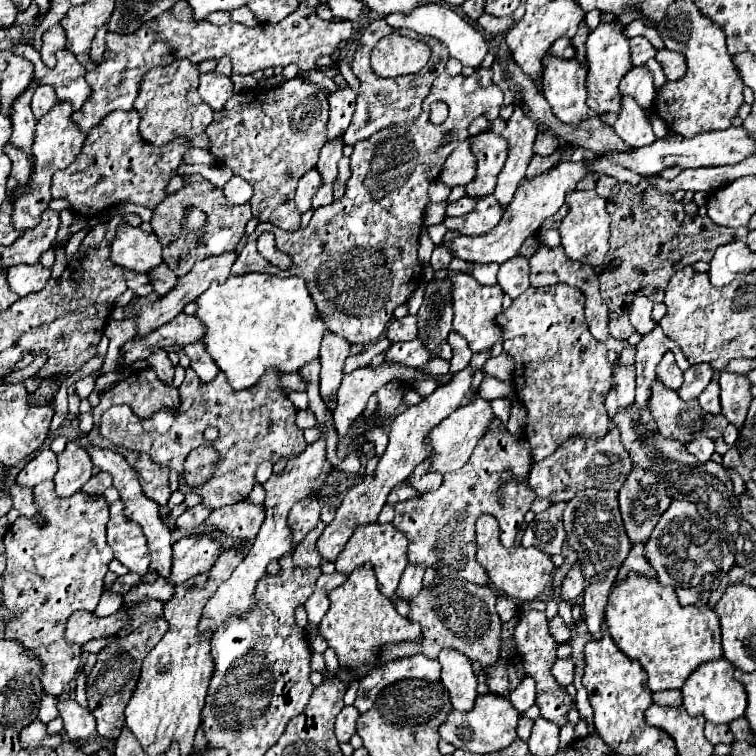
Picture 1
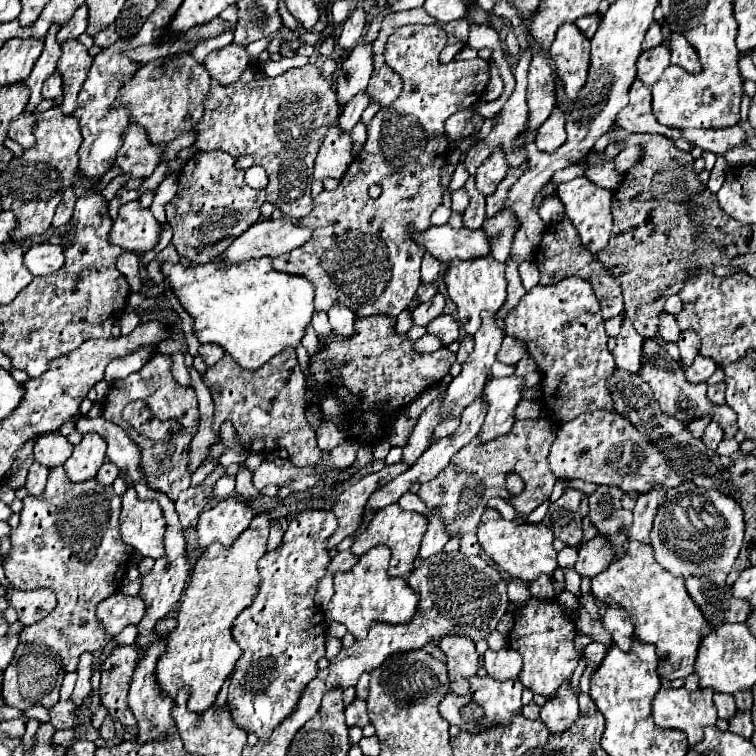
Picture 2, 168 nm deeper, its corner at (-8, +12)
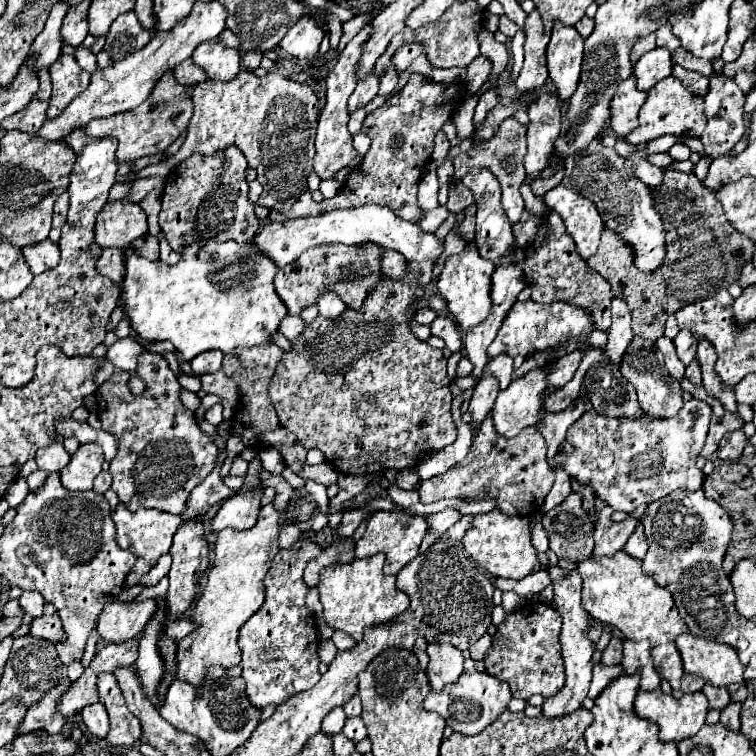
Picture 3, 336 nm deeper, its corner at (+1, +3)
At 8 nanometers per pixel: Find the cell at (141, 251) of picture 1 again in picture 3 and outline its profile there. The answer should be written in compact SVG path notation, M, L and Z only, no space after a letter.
M132 201L106 203L96 215L96 243L102 249L126 249L146 231L146 213Z

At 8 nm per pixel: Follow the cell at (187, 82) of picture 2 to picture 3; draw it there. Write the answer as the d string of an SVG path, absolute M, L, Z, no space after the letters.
M166 71L164 77L156 83L156 89L144 101L140 107L128 113L118 113L116 117L104 117L90 121L86 125L86 135L88 137L116 137L118 139L118 149L116 149L116 159L118 163L134 163L140 157L146 155L156 155L160 151L166 151L182 131L186 131L188 121L192 117L192 99L188 97L186 87L178 85L174 79L172 71Z

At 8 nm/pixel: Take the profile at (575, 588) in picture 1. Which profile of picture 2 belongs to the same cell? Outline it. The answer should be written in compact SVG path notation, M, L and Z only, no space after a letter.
M601 536L589 540L579 548L579 558L575 564L575 572L579 576L593 578L599 572L603 572L611 564L611 548L609 542Z

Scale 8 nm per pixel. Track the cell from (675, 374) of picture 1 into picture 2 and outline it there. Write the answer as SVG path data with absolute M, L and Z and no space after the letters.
M689 330L681 332L677 346L679 346L679 354L681 354L679 362L681 362L683 370L687 370L693 364L693 358L697 356L697 344L699 344L699 340L697 340L695 332L689 332Z

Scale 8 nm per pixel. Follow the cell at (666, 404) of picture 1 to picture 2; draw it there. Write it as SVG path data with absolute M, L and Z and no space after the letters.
M651 338L645 340L643 352L645 352L645 360L643 360L643 368L641 368L639 376L645 382L649 382L655 400L659 402L661 410L667 416L673 416L679 422L691 422L695 418L709 416L713 422L717 422L725 430L725 438L733 438L735 436L735 432L737 432L737 416L735 416L735 412L727 404L723 404L723 406L713 404L707 398L707 384L689 384L685 380L685 372L679 368L679 362L673 360L673 358L669 358L665 362L665 366L663 366L663 356L667 356L667 352L659 344L655 344Z

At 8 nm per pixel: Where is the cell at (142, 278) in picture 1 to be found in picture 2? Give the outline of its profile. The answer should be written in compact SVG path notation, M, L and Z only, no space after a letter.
M123 252L117 260L117 268L127 276L127 282L131 286L131 292L139 292L141 288L141 274L139 274L139 256L133 256L131 252Z

